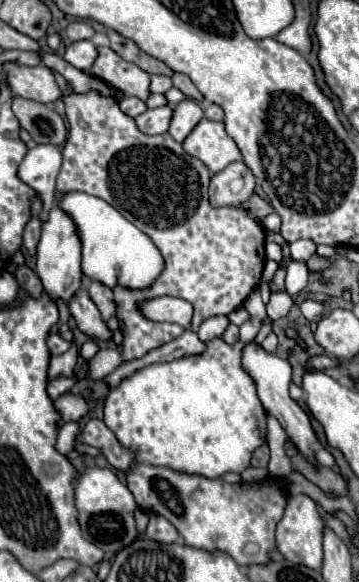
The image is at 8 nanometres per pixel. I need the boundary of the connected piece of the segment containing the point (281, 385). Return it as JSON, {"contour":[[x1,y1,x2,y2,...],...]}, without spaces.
{"contour":[[249,343,249,345,245,345,245,349,243,349,243,367,245,367,245,371,255,379,255,383,257,383,257,393,259,393,259,399,261,399,265,411,281,423,283,431,287,433,287,439,295,445,295,449,297,449,315,469,319,469,321,465,319,465,319,461,315,459,315,451,311,449,311,445,317,443,317,435,315,435,315,431,313,431,313,427,311,427,309,415,297,405,297,401,293,401,293,399,289,397,291,365,289,365,285,359,279,359,277,355,271,355,271,353,265,353,261,347]]}

